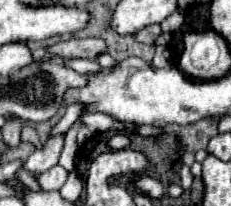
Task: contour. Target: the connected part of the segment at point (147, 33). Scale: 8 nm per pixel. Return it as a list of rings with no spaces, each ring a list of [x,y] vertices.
[[[152,24],[152,26],[146,26],[146,28],[142,28],[136,36],[134,36],[134,40],[136,42],[144,42],[144,44],[154,44],[154,40],[156,40],[156,36],[162,32],[162,28],[158,26],[158,24]]]

